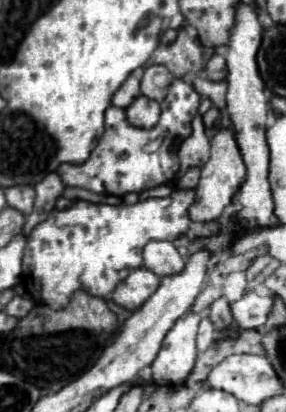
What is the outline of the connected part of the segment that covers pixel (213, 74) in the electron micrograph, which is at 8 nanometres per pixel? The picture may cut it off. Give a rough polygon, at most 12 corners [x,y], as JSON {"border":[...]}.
{"border":[[214,53],[204,67],[210,81],[226,79],[226,61]]}

